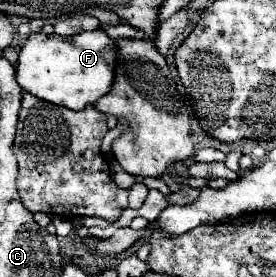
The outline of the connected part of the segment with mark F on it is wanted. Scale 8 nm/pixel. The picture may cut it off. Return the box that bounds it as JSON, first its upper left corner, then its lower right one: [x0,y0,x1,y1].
[17,28,117,110]

